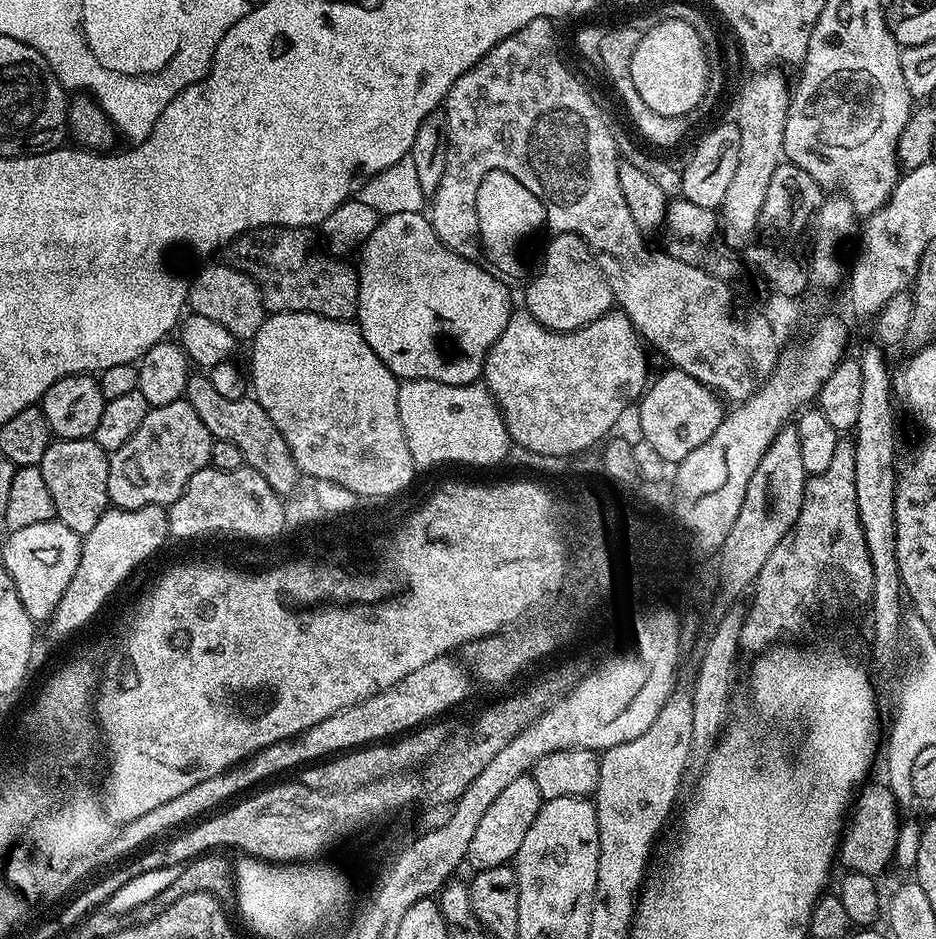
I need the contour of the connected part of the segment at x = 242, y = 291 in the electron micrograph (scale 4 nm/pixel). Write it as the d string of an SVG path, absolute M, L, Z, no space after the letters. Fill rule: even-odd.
M209 263L191 277L188 286L187 307L202 318L210 318L218 322L218 326L226 326L237 341L248 342L258 334L258 326L262 326L266 309L260 288L235 266ZM200 272L200 273L199 273Z

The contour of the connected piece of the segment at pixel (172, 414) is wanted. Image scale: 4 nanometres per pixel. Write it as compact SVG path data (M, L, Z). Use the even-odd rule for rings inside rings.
M181 398L157 408L149 407L146 418L142 418L142 426L138 426L133 436L108 457L111 507L138 510L142 506L162 508L173 504L190 478L194 478L198 470L209 467L213 439L202 418L198 418L198 410L194 410L187 399Z

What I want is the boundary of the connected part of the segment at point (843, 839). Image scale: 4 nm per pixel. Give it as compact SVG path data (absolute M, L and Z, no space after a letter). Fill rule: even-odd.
M884 782L871 784L855 797L850 819L838 841L838 860L845 864L848 872L861 872L876 878L879 872L893 867L896 836L901 828L902 816L896 813L898 803L888 785Z

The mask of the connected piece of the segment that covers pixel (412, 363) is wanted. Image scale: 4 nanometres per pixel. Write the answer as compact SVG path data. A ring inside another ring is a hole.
M423 211L411 212L410 214L390 214L383 217L379 226L366 238L366 242L359 249L360 264L358 263L358 310L356 311L355 323L360 333L366 338L370 350L382 358L382 362L396 375L397 380L433 380L450 386L462 386L463 384L477 383L484 374L484 359L489 350L498 342L502 330L506 330L506 322L512 316L513 309L508 297L509 285L499 280L494 274L490 274L480 264L470 262L462 258L454 250L450 250L436 237L436 231L432 229L429 217Z

